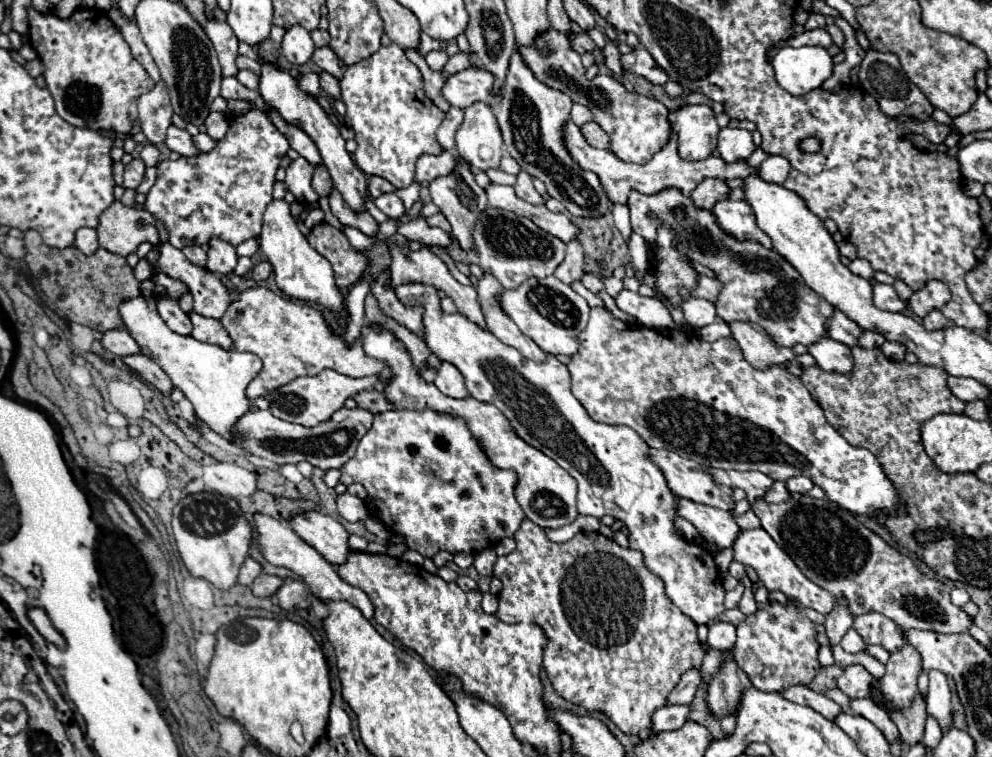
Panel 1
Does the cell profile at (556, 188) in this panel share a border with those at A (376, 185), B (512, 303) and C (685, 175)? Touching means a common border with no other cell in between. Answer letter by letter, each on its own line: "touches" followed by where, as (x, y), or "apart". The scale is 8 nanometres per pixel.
A: apart
B: apart
C: touches (580, 166)

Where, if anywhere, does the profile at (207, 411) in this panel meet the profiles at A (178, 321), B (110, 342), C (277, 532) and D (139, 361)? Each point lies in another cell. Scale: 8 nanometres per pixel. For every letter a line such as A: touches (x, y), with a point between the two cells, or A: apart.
A: touches (166, 323)
B: touches (132, 338)
C: apart
D: touches (159, 366)

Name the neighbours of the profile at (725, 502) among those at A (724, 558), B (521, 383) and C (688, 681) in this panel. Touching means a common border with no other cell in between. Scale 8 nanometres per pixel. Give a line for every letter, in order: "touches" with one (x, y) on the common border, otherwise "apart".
A: apart
B: touches (659, 470)
C: apart

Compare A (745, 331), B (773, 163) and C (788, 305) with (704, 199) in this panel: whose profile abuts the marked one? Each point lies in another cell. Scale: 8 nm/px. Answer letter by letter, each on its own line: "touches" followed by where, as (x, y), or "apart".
A: apart
B: apart
C: touches (694, 204)

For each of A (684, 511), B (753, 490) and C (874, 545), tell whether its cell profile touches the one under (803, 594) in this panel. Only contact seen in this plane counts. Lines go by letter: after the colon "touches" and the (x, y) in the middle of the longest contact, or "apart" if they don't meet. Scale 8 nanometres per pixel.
A: touches (734, 538)
B: apart
C: touches (796, 564)

